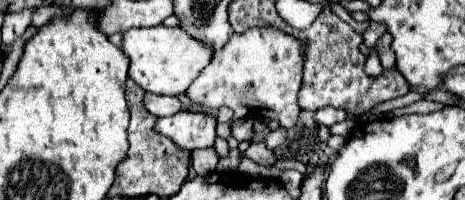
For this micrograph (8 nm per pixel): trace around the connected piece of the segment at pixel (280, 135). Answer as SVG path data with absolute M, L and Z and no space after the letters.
M280 127L280 129L276 129L276 131L270 131L270 133L266 135L264 143L266 143L268 149L276 149L276 147L284 145L284 143L286 143L286 129Z

